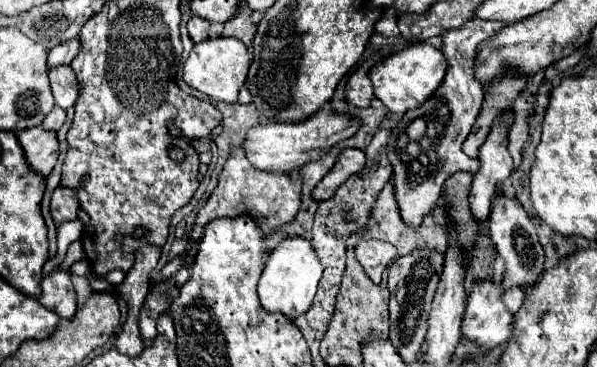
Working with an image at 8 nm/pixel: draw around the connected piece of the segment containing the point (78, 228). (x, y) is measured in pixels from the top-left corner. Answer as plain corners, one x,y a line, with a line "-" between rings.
76,219
75,221
63,223
58,230
57,243
58,251
53,258
50,258
43,268
44,276
48,275
54,268
58,267
64,260
68,246
82,237
84,234
84,225

